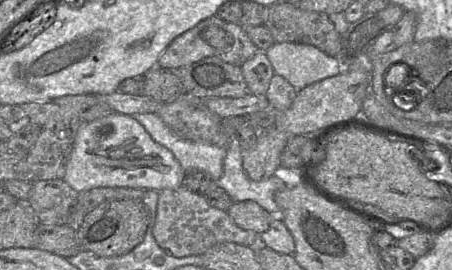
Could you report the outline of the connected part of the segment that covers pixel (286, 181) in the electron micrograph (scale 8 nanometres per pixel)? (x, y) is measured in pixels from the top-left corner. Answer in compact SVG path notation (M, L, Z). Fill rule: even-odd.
M232 137L224 160L223 174L217 180L217 185L226 190L234 203L252 200L271 215L278 216L280 208L275 201L275 194L299 183L294 177L295 173L277 171L266 180L251 180L243 168L243 157L238 139Z

